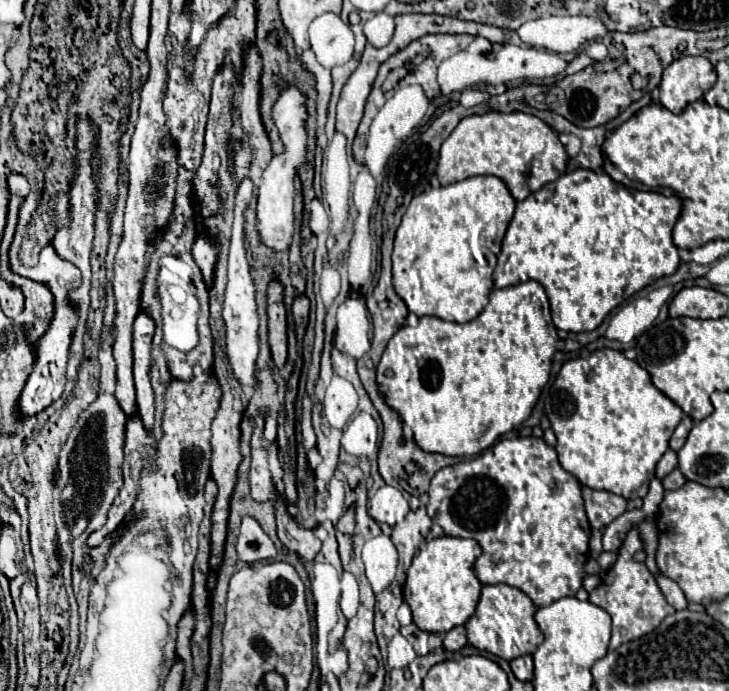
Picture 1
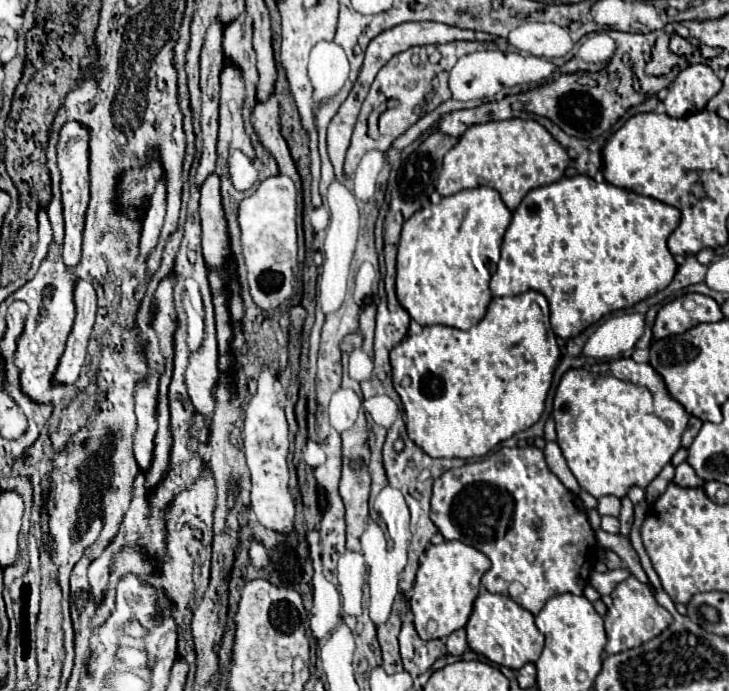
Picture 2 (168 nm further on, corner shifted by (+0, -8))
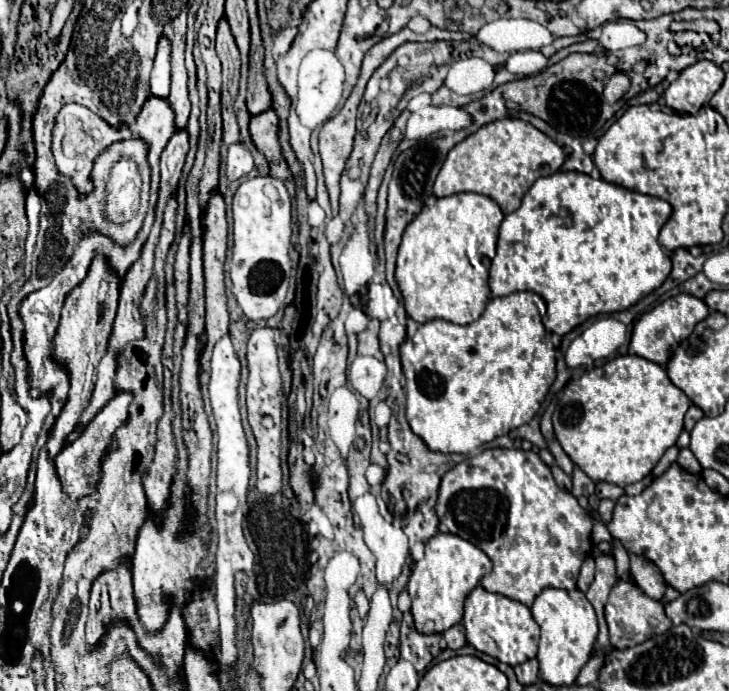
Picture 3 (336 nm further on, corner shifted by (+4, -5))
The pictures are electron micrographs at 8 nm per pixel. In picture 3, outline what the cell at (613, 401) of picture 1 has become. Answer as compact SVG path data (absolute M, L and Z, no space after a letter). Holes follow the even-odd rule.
M620 355L606 365L596 367L584 373L580 379L572 381L560 397L552 421L556 439L566 451L566 455L594 483L606 481L626 487L644 479L654 469L664 451L676 445L676 439L682 433L682 419L690 405L692 401L668 379L668 373L662 365L638 355Z

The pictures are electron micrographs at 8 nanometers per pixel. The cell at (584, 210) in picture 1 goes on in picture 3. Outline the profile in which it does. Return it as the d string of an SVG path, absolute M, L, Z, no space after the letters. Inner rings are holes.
M558 171L550 177L540 177L524 195L522 205L506 215L500 225L496 257L490 265L492 295L500 297L514 291L538 293L548 307L544 327L556 335L570 333L588 317L624 311L658 289L670 275L670 257L658 243L658 233L670 213L672 207L664 199L628 191L604 179L592 179L586 173Z

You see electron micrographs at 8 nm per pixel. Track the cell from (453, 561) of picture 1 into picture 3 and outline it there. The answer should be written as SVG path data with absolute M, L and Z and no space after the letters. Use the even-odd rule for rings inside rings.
M452 533L434 535L426 543L426 557L416 563L406 587L412 599L412 615L416 629L420 633L444 633L452 625L458 625L462 621L462 607L466 595L490 571L492 561L482 549L478 549L470 541L464 541Z

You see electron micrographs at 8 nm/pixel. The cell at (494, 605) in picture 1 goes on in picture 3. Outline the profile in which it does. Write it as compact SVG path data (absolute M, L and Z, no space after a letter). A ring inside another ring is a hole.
M478 585L466 599L462 623L466 627L468 643L474 645L478 651L482 651L490 657L496 657L502 663L508 663L514 667L514 665L520 665L520 663L536 657L540 627L534 621L530 609L520 601L508 599L498 593L490 593Z

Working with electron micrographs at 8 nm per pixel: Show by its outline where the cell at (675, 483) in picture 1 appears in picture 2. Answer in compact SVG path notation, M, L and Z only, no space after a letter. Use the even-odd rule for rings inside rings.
M682 462L676 468L676 476L672 482L680 488L702 488L704 486L704 482L694 474L694 470L688 466L688 462Z

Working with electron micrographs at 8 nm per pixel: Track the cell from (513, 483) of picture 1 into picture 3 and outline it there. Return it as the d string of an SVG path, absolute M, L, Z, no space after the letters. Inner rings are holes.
M496 447L458 463L442 477L436 511L450 533L474 543L492 559L494 569L480 585L490 593L500 593L528 607L546 587L576 589L580 565L592 549L592 519L570 491L556 485L550 467L534 451Z

